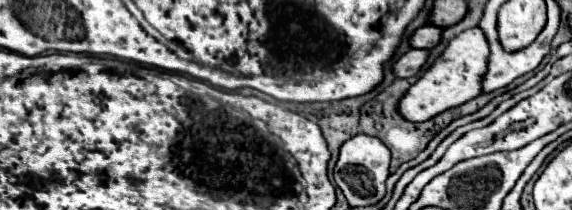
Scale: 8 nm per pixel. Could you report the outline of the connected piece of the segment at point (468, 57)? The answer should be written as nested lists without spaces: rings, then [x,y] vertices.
[[[476,26],[450,40],[444,54],[424,72],[424,76],[414,86],[410,86],[406,96],[400,100],[398,110],[410,122],[430,120],[436,114],[478,96],[482,92],[480,82],[484,82],[484,70],[488,70],[488,40]]]

